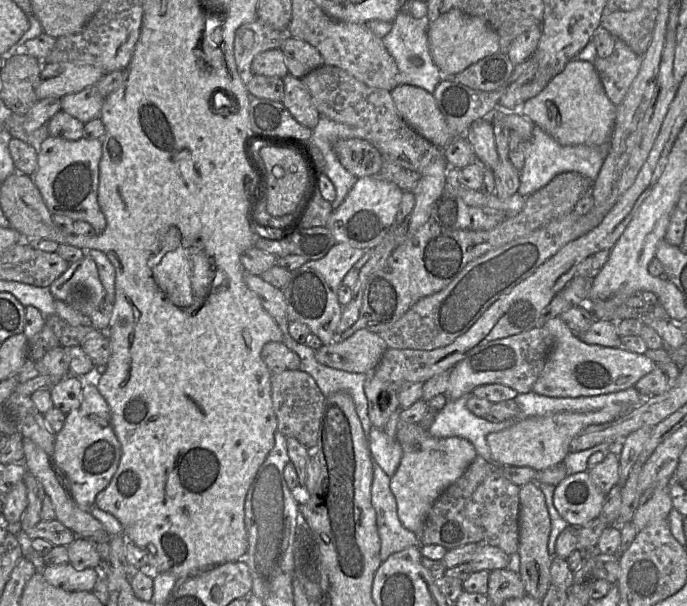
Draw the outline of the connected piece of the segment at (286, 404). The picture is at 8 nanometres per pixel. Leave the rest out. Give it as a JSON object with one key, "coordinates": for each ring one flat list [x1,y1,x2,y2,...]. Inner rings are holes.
{"coordinates":[[285,370,272,375,272,400,278,421,278,431,286,437,298,440,310,452,315,450,318,442,320,423,326,397,314,378,301,370]]}

